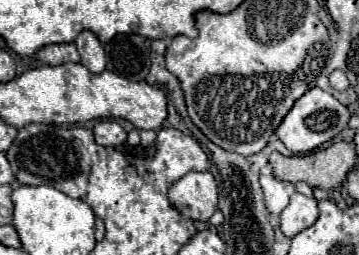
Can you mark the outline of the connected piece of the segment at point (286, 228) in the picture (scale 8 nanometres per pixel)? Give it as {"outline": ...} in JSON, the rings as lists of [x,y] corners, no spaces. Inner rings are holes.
{"outline":[[[293,193],[289,205],[281,213],[281,231],[285,237],[295,237],[297,233],[311,227],[319,217],[317,199],[305,197],[301,193]]]}

